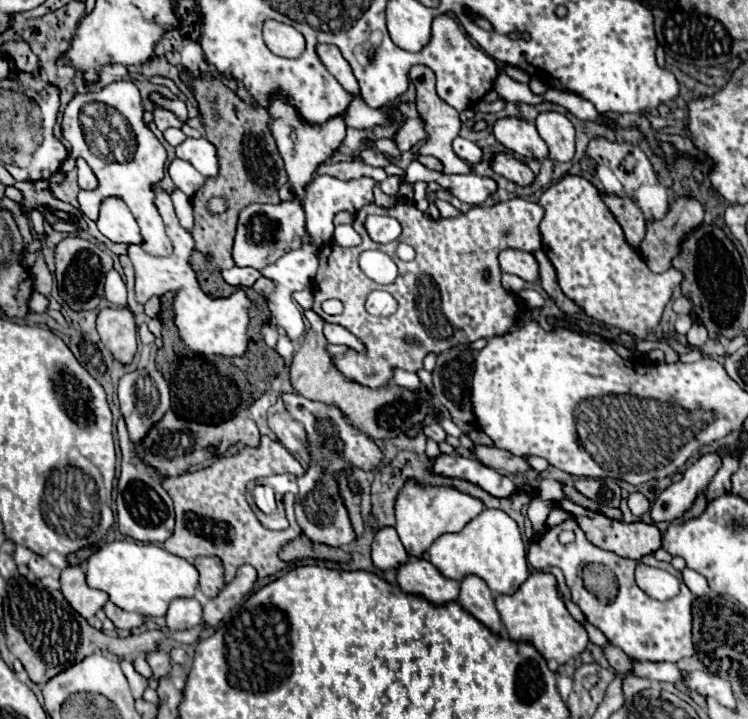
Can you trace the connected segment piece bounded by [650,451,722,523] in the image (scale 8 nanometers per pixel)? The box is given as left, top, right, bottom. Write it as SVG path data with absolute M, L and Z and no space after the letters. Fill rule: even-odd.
M712 451L702 455L698 461L694 461L686 471L684 477L676 483L672 483L668 489L664 489L656 501L652 503L652 519L656 521L672 521L676 517L682 517L682 513L692 505L696 495L700 491L706 491L708 483L712 481L714 473L720 469L722 457Z

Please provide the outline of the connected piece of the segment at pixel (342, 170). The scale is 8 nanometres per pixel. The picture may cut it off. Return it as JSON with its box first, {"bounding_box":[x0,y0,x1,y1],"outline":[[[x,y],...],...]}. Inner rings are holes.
{"bounding_box":[318,161,386,183],"outline":[[[362,161],[326,163],[326,165],[320,165],[320,167],[318,167],[318,175],[330,175],[330,177],[336,177],[336,179],[342,179],[342,181],[350,181],[350,179],[364,177],[364,175],[368,175],[368,177],[376,179],[378,183],[386,179],[384,169],[376,169],[376,167],[364,165]]]}

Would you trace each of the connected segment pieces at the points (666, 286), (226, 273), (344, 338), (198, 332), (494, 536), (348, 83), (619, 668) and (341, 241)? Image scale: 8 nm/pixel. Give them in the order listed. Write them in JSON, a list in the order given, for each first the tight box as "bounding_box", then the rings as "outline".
[{"bounding_box":[540,175,682,339],"outline":[[[566,175],[556,185],[544,191],[544,195],[540,197],[540,205],[546,209],[544,219],[540,223],[542,249],[556,269],[562,293],[568,299],[572,299],[580,309],[584,309],[584,313],[592,319],[624,329],[640,339],[646,337],[646,333],[658,325],[660,315],[672,297],[674,287],[682,283],[682,273],[678,269],[668,269],[660,275],[652,273],[642,255],[626,241],[620,223],[600,199],[598,189],[582,177]]]},{"bounding_box":[222,265,260,287],"outline":[[[234,265],[232,269],[224,269],[222,277],[226,279],[226,283],[230,283],[234,287],[252,287],[254,281],[260,277],[260,271],[252,269],[252,267]]]},{"bounding_box":[324,323,364,353],"outline":[[[326,323],[324,335],[330,343],[344,343],[344,345],[352,347],[356,353],[364,353],[364,345],[360,345],[360,341],[356,341],[356,337],[352,337],[352,333],[348,333],[348,329],[344,329],[342,325]]]},{"bounding_box":[128,185,252,357],"outline":[[[154,185],[152,191],[156,193],[156,209],[164,219],[166,233],[174,241],[174,251],[168,257],[152,257],[142,251],[140,245],[128,245],[128,257],[136,269],[136,301],[146,303],[154,295],[162,295],[166,291],[176,291],[174,297],[174,323],[180,331],[182,341],[194,349],[196,353],[204,355],[224,355],[224,357],[240,357],[248,349],[246,329],[250,323],[250,309],[252,301],[244,293],[244,289],[236,289],[230,297],[212,297],[200,289],[194,269],[190,267],[190,255],[194,251],[194,239],[188,229],[184,229],[174,213],[170,195],[160,187]]]},{"bounding_box":[428,509,528,595],"outline":[[[484,509],[460,533],[440,535],[428,549],[430,561],[444,577],[460,581],[468,573],[482,577],[492,593],[512,595],[528,577],[526,549],[516,521],[500,509]]]},{"bounding_box":[316,45,358,95],"outline":[[[318,45],[316,51],[318,51],[322,63],[326,65],[326,69],[340,81],[340,85],[346,91],[350,91],[352,95],[358,95],[358,83],[350,71],[350,65],[340,55],[340,51],[334,45]]]},{"bounding_box":[602,643,632,673],"outline":[[[608,643],[602,651],[604,651],[604,657],[608,659],[610,667],[612,667],[616,673],[626,673],[626,671],[632,667],[632,659],[630,659],[620,647]]]},{"bounding_box":[334,225,360,247],"outline":[[[336,225],[334,243],[338,243],[340,247],[356,247],[360,245],[360,235],[352,229],[352,225]]]}]

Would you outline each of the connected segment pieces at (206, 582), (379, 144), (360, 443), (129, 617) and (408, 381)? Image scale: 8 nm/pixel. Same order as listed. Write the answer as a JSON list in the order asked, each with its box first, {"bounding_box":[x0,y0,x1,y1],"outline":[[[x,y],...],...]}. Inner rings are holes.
[{"bounding_box":[194,557,224,597],"outline":[[[196,557],[194,567],[200,573],[198,589],[208,597],[216,597],[220,593],[220,589],[224,587],[222,563],[216,557]]]},{"bounding_box":[374,139,400,161],"outline":[[[380,139],[380,141],[376,141],[374,143],[374,149],[380,151],[380,153],[390,155],[394,161],[400,159],[400,151],[398,151],[398,147],[396,147],[396,143],[392,139]]]},{"bounding_box":[282,393,382,547],"outline":[[[282,393],[286,411],[294,421],[298,421],[306,431],[308,441],[308,469],[298,477],[300,493],[296,497],[296,521],[302,527],[304,535],[312,541],[326,543],[332,547],[348,545],[356,539],[348,509],[338,489],[338,475],[360,467],[362,471],[376,471],[382,463],[382,449],[366,435],[360,433],[336,405],[324,405],[320,401],[308,401],[300,393]]]},{"bounding_box":[104,603,144,629],"outline":[[[106,603],[104,613],[116,625],[116,629],[140,629],[144,623],[144,617],[140,613],[128,613],[124,609],[118,609],[114,603]]]},{"bounding_box":[392,369,420,391],"outline":[[[392,369],[392,377],[394,377],[394,383],[400,385],[400,387],[406,387],[410,391],[420,391],[420,379],[416,373],[408,373],[404,369]]]}]

